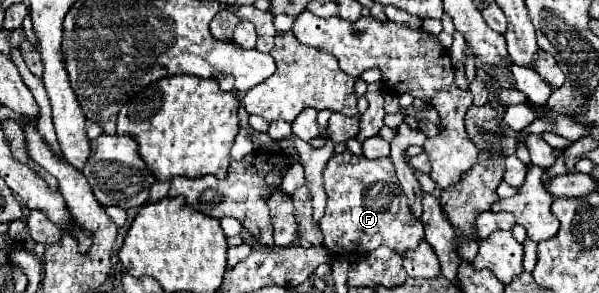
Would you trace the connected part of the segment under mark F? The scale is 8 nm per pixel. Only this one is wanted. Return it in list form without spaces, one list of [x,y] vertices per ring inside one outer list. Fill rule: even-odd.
[[[343,151],[343,153],[335,153],[329,163],[325,165],[325,181],[323,181],[323,189],[327,193],[327,207],[325,207],[325,215],[319,223],[321,233],[323,233],[323,247],[329,249],[333,255],[361,255],[365,251],[373,251],[381,245],[395,249],[401,257],[405,257],[407,249],[415,249],[421,241],[423,241],[423,225],[421,219],[411,215],[411,209],[405,201],[405,195],[401,193],[401,185],[397,185],[397,177],[395,177],[395,169],[389,157],[383,159],[367,159],[367,157],[359,157],[353,155],[351,151]]]

